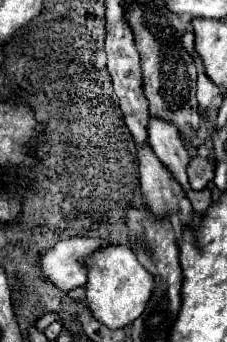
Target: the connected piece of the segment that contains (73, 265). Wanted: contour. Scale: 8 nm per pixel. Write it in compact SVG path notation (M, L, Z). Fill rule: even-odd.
M77 236L61 240L53 248L41 250L37 264L47 282L63 292L71 292L79 286L85 286L87 282L87 270L79 264L79 260L85 258L85 254L91 254L107 244L107 240Z

